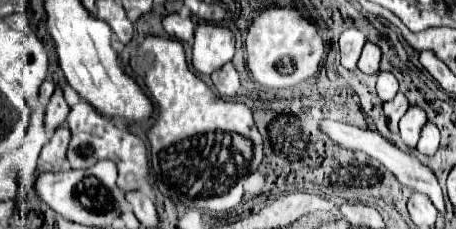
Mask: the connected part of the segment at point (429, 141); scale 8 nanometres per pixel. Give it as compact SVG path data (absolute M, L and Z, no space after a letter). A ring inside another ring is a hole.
M427 123L421 131L417 151L423 155L435 155L437 149L439 149L439 129L433 123Z

